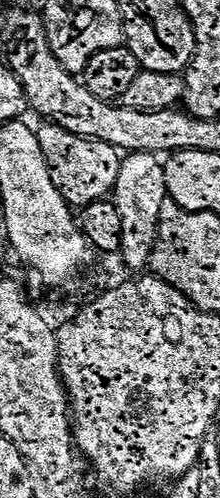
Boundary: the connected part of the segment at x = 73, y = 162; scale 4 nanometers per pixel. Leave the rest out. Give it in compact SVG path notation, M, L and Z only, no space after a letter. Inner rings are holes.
M38 123L42 124L33 125L34 136L38 139L42 161L46 163L46 173L49 174L52 186L56 186L58 193L68 202L75 202L74 200L94 202L105 197L112 184L111 169L110 172L106 169L107 149L99 141L72 134L61 128L59 124Z

